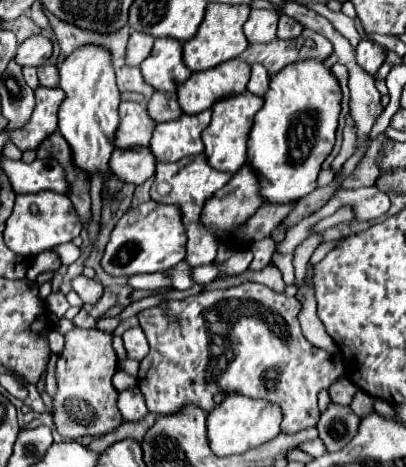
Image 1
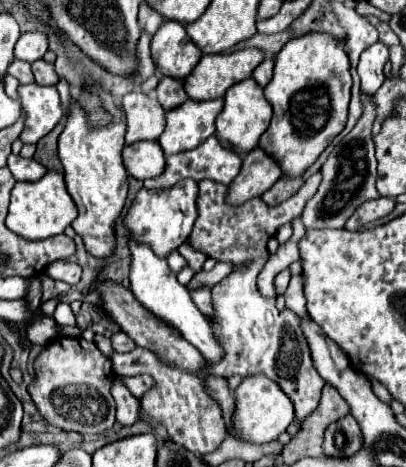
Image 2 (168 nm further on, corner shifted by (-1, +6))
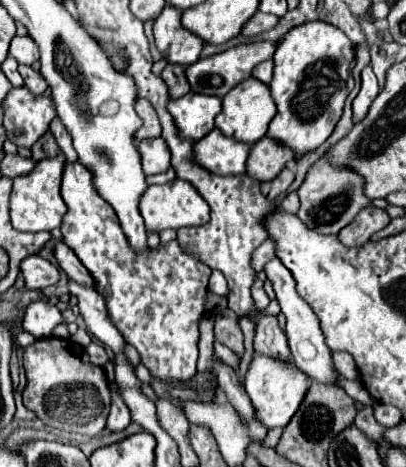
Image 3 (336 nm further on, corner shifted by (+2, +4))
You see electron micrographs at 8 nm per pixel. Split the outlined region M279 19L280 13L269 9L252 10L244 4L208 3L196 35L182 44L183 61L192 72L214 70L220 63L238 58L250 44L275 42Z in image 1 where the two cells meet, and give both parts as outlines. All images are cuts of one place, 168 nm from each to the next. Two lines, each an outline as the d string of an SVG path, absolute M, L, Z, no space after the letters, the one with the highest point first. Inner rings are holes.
M208 3L196 35L182 44L183 61L188 70L192 72L214 70L220 63L238 58L239 54L246 51L250 44L244 35L244 26L251 11L251 6L244 4Z
M253 9L244 26L249 44L270 43L277 40L280 13L269 9Z

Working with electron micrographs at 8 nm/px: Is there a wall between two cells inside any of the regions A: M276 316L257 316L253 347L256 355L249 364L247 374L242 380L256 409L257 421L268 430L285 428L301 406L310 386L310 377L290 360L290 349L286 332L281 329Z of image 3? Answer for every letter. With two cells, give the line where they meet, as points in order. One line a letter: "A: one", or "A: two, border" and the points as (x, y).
A: two, border (256, 355), (265, 354), (289, 360)

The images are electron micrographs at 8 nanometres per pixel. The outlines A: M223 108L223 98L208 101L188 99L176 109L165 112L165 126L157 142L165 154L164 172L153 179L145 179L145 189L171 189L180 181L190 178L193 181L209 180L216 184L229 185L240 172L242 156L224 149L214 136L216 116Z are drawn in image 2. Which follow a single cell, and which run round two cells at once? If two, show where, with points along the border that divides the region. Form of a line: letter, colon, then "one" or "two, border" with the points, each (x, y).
A: two, border (213, 135), (208, 136), (194, 148), (165, 156)

